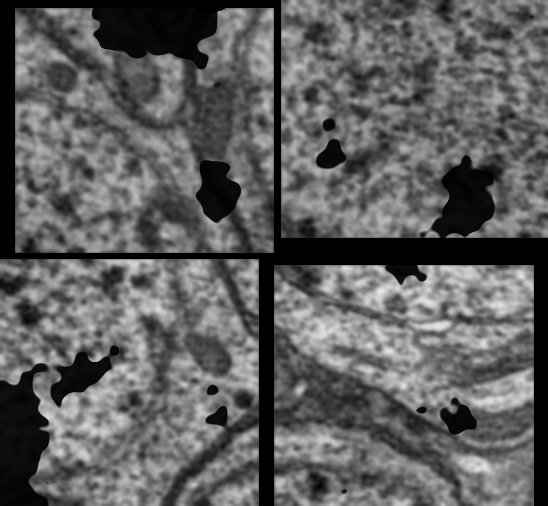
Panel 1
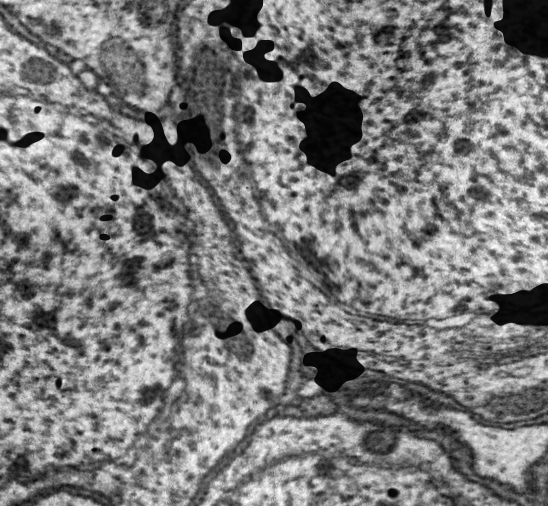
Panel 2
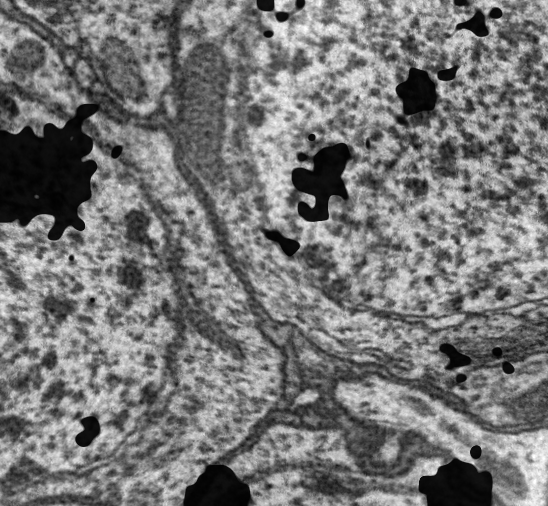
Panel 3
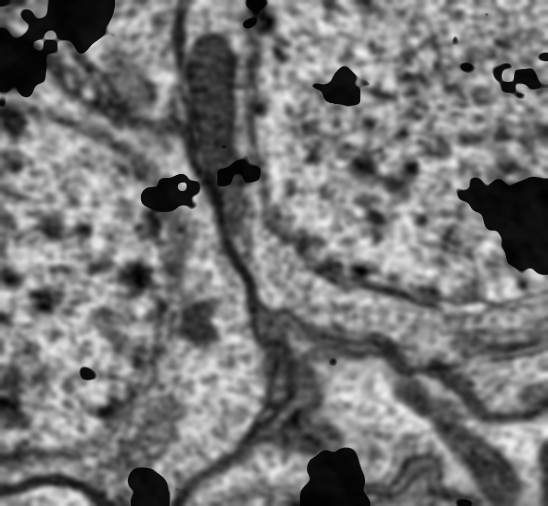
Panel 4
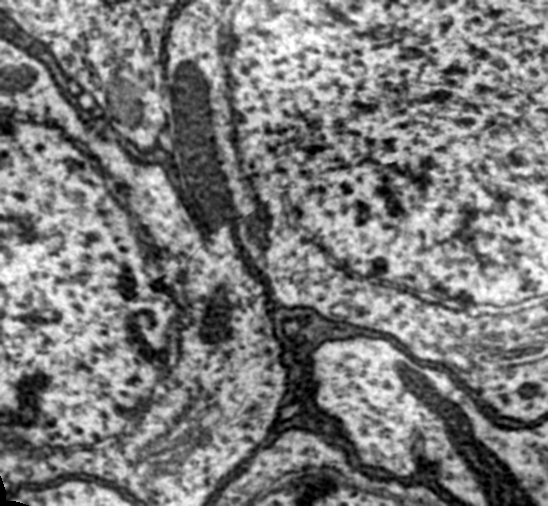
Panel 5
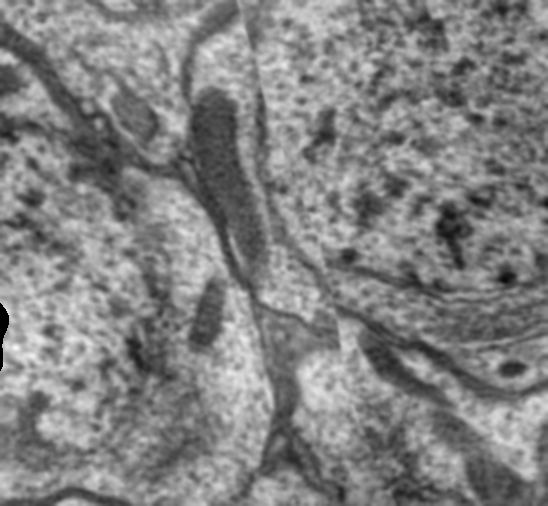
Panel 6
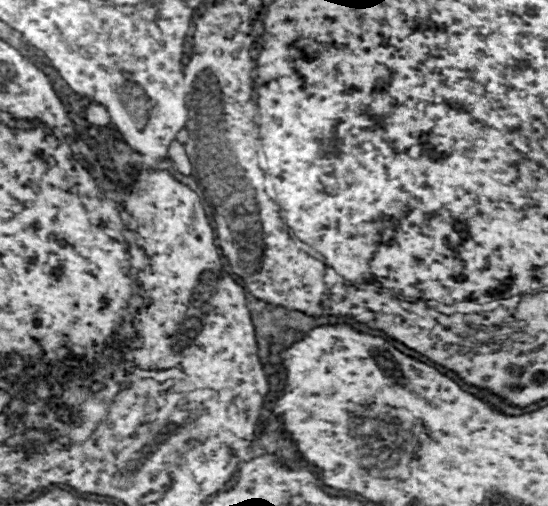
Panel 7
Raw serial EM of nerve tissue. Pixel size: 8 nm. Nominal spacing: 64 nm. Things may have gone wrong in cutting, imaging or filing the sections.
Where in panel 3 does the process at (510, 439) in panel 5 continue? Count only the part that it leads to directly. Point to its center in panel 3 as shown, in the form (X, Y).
(517, 467)

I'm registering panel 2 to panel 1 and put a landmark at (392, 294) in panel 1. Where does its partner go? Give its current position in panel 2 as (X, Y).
(411, 298)

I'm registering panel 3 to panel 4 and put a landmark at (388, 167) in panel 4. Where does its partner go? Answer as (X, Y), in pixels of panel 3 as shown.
(399, 184)

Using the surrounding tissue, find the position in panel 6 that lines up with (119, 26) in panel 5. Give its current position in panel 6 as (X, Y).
(125, 38)

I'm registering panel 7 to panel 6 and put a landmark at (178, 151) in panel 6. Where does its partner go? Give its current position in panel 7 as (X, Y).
(171, 133)

